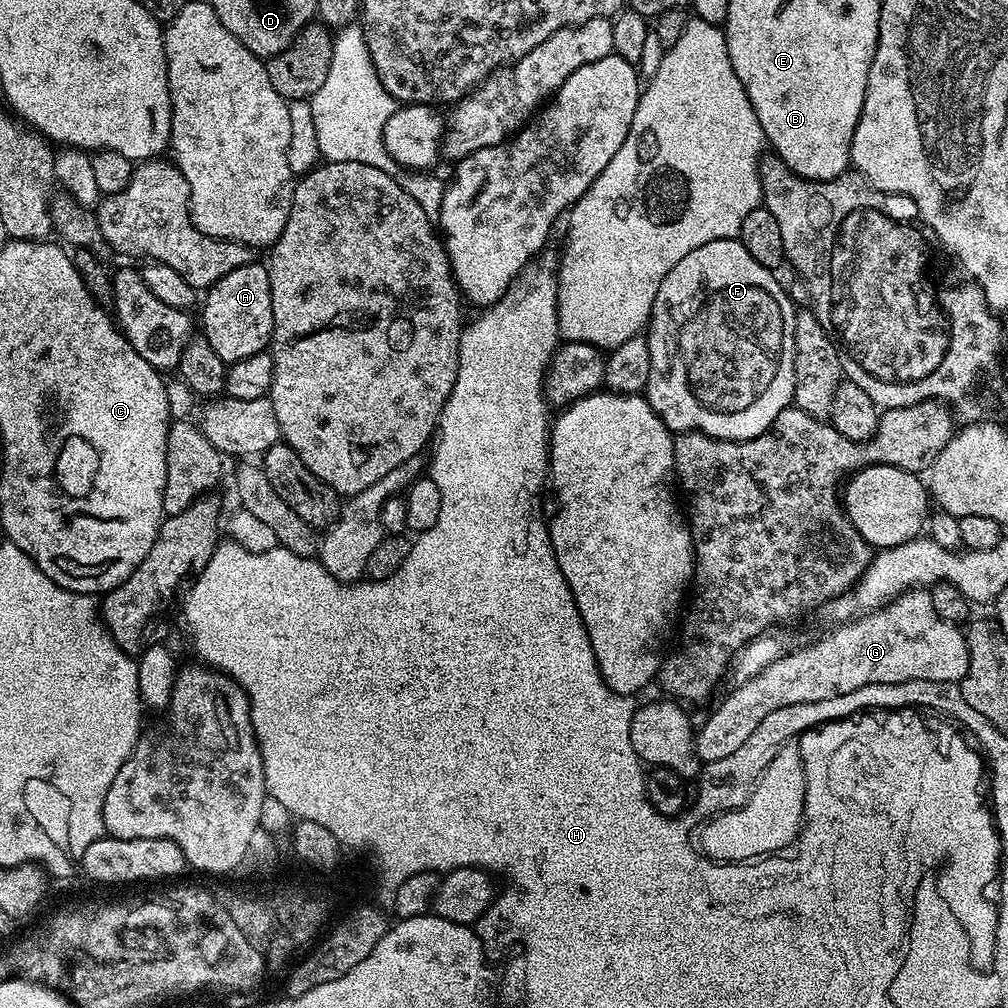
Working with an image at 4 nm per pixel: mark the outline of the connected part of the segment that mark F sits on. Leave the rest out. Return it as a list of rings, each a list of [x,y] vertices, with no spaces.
[[[739,239],[715,240],[698,246],[698,250],[690,250],[678,266],[674,266],[666,274],[666,278],[658,286],[658,294],[654,298],[652,315],[646,325],[648,349],[650,350],[650,374],[646,399],[648,405],[662,418],[669,432],[704,432],[715,440],[749,440],[762,434],[778,418],[783,408],[789,407],[794,400],[794,322],[798,311],[797,305],[792,305],[790,297],[784,293],[784,288],[775,280],[773,273],[764,268],[750,256],[746,246]]]

